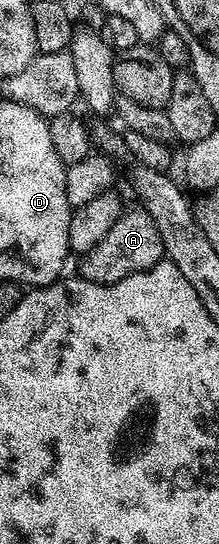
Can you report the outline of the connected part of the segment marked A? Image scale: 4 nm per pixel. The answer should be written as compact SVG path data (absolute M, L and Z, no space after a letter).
M135 206L133 210L124 211L123 215L113 222L113 227L93 250L82 253L78 275L84 280L92 280L95 284L112 284L126 276L138 272L148 272L154 264L164 259L161 234L157 234L157 226L153 226L153 218L142 208Z

